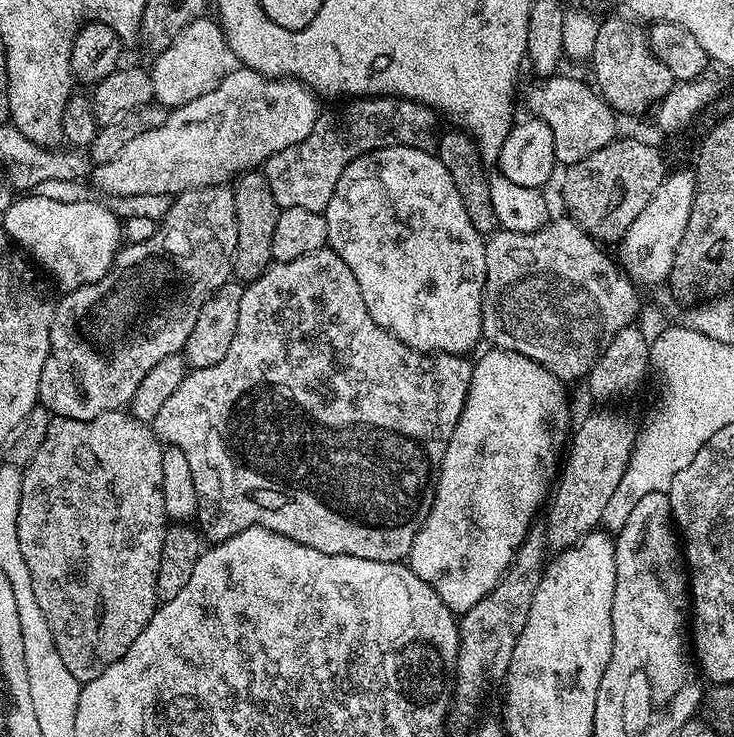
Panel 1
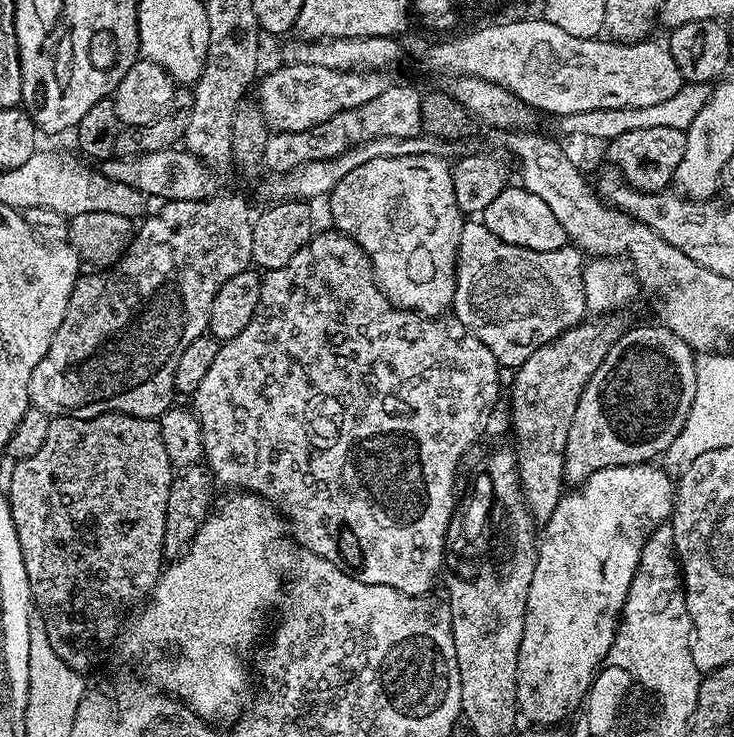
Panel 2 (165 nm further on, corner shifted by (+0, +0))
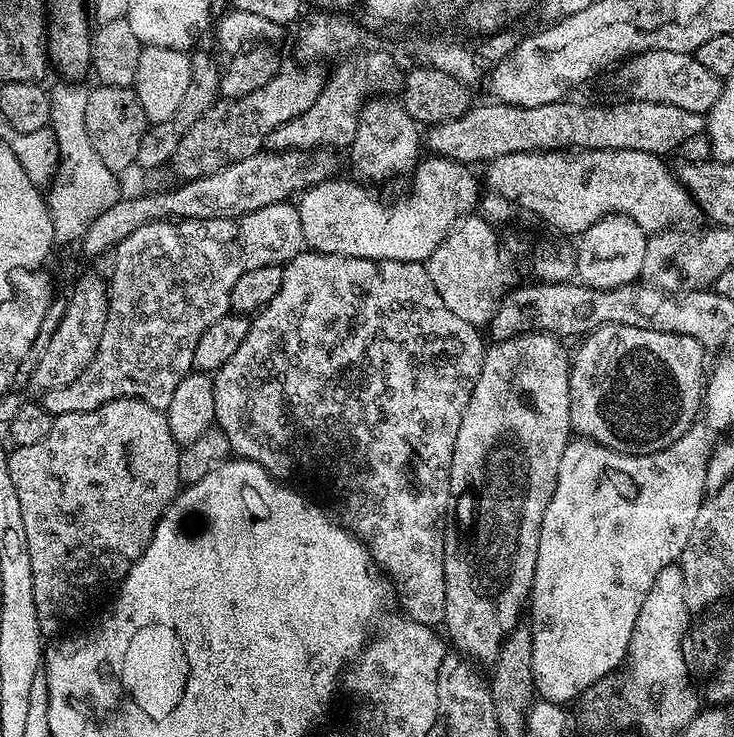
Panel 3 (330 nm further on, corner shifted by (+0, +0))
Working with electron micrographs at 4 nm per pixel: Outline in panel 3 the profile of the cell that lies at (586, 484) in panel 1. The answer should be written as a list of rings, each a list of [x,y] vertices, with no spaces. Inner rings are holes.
[[[602,324],[593,332],[587,333],[579,344],[580,349],[574,352],[570,360],[570,422],[572,431],[577,437],[587,438],[592,443],[601,444],[602,447],[615,452],[641,456],[651,452],[661,452],[674,442],[678,442],[678,438],[682,438],[682,434],[686,434],[688,427],[698,418],[698,411],[702,406],[702,379],[706,374],[706,364],[704,368],[706,349],[694,337],[662,330],[642,330],[638,326],[626,326],[625,324]]]

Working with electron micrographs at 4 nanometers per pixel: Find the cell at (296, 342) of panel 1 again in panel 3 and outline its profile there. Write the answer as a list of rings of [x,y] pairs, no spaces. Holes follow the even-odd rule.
[[[305,250],[299,252],[289,264],[283,265],[284,273],[282,274],[282,286],[278,286],[278,294],[274,294],[274,298],[270,298],[270,302],[265,308],[261,308],[255,313],[254,319],[249,323],[248,333],[246,334],[246,342],[242,342],[242,346],[238,346],[238,351],[230,357],[230,362],[226,362],[226,366],[222,366],[214,373],[212,385],[214,386],[214,414],[216,415],[215,427],[222,430],[222,434],[226,434],[226,442],[230,442],[232,447],[231,455],[241,460],[253,460],[258,462],[258,466],[262,466],[268,471],[271,476],[276,477],[281,482],[291,481],[291,476],[296,476],[299,472],[317,472],[320,476],[325,476],[332,483],[332,492],[340,499],[340,512],[342,523],[352,535],[359,538],[360,541],[368,547],[368,552],[372,556],[377,568],[380,569],[383,575],[387,576],[389,581],[394,585],[395,591],[398,593],[398,600],[404,603],[407,619],[425,624],[428,628],[439,629],[446,618],[446,574],[444,573],[444,565],[446,557],[444,557],[444,515],[448,512],[448,495],[452,492],[452,467],[454,461],[454,442],[458,438],[458,426],[462,422],[462,414],[466,410],[466,406],[470,402],[470,394],[474,390],[474,382],[478,378],[478,374],[482,370],[482,362],[486,351],[486,343],[479,336],[477,325],[470,322],[462,322],[462,318],[458,318],[458,314],[454,314],[454,310],[450,310],[450,306],[446,306],[446,302],[442,302],[442,294],[438,294],[438,290],[434,290],[434,282],[430,282],[430,274],[427,267],[421,261],[402,262],[401,260],[371,260],[370,258],[354,258],[353,256],[343,256],[342,254],[322,254]]]

